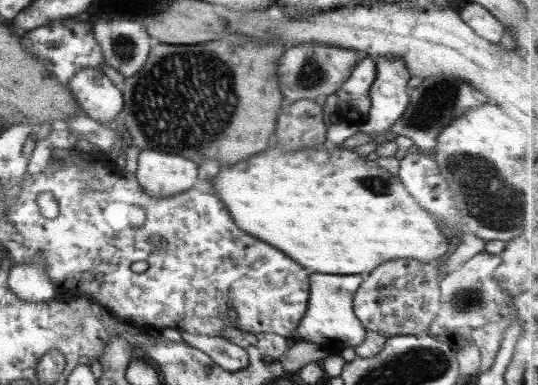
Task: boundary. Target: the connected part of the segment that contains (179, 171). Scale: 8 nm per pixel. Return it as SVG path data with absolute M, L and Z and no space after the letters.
M139 150L135 179L149 197L171 197L191 189L198 165L171 153Z

